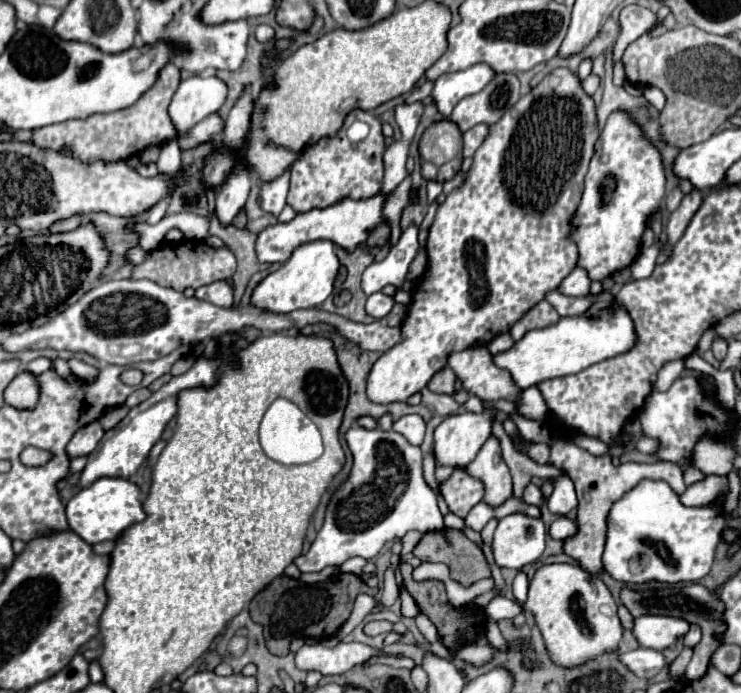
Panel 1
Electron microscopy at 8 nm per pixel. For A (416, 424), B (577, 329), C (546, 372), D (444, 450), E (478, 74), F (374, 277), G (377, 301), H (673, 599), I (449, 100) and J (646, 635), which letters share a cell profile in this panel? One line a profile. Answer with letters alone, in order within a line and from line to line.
A
B C
D
E I
F
G
H
J

